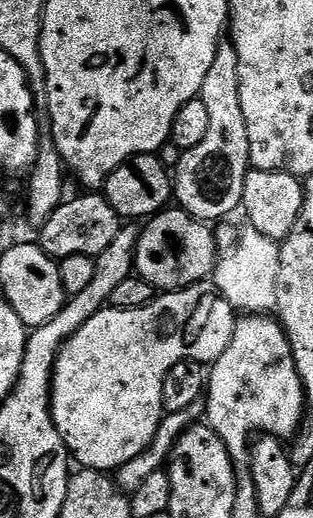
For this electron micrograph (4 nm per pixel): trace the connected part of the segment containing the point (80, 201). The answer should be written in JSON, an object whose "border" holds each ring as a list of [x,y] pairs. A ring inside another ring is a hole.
{"border":[[[81,193],[78,199],[66,198],[57,206],[55,213],[39,228],[39,246],[44,249],[52,259],[63,260],[76,255],[91,255],[96,257],[115,241],[121,232],[123,220],[120,215],[111,209],[111,205],[101,193]]]}

